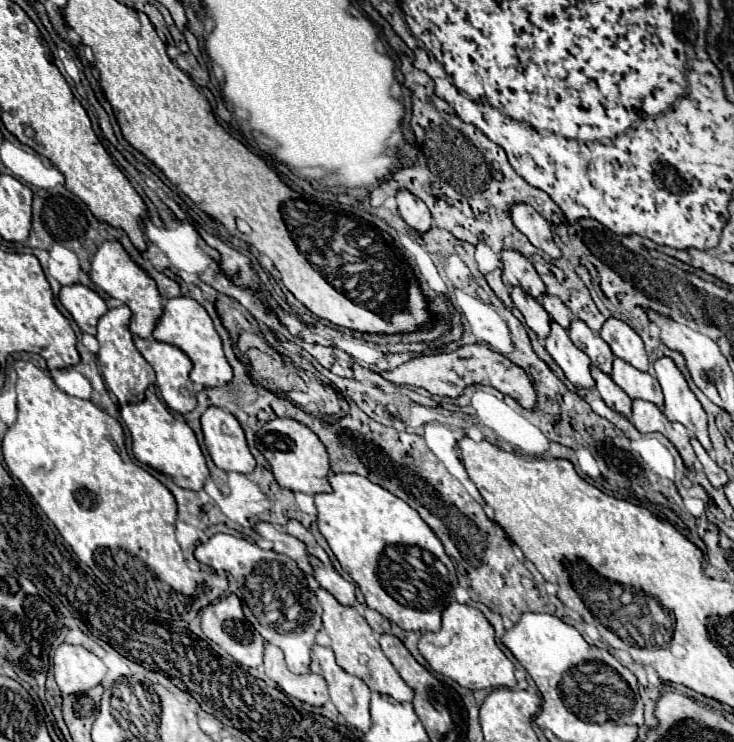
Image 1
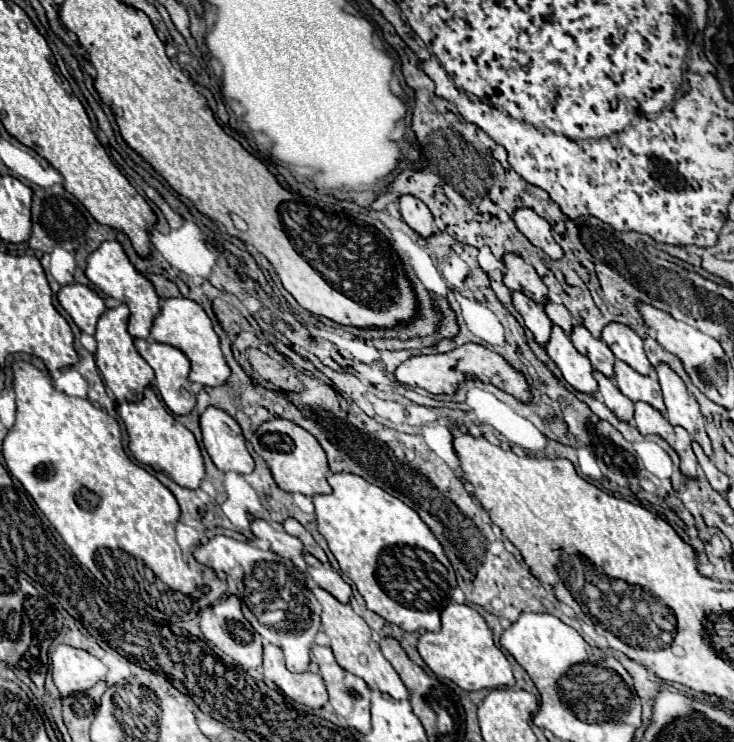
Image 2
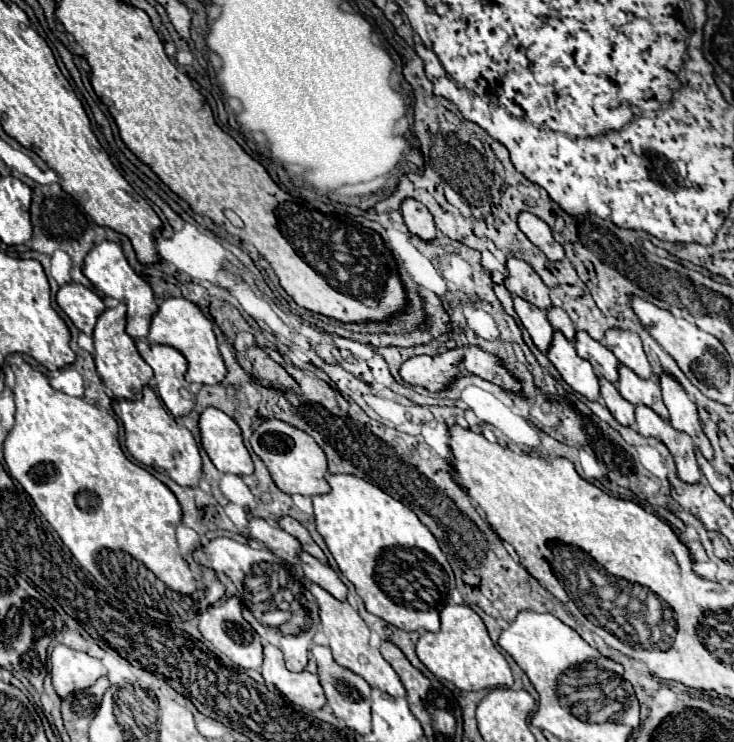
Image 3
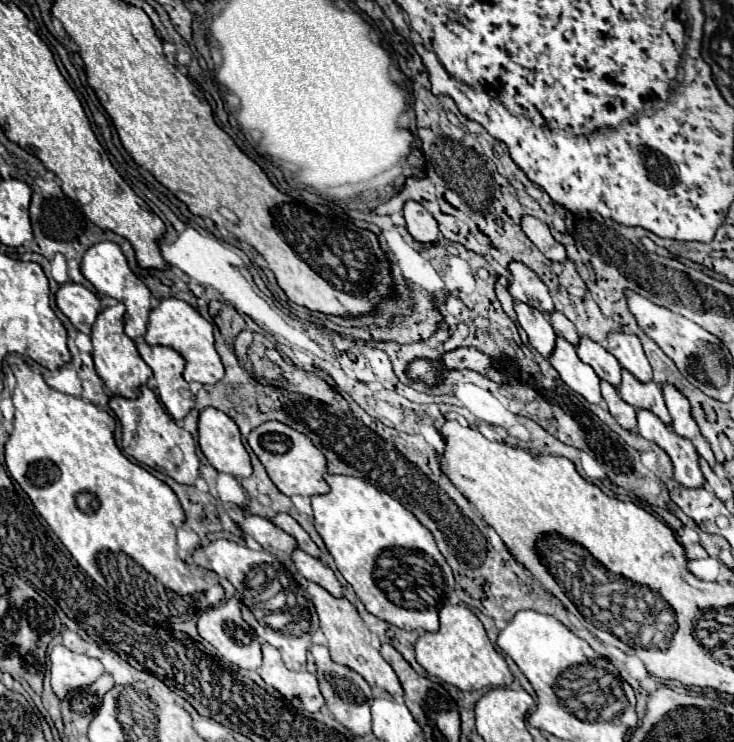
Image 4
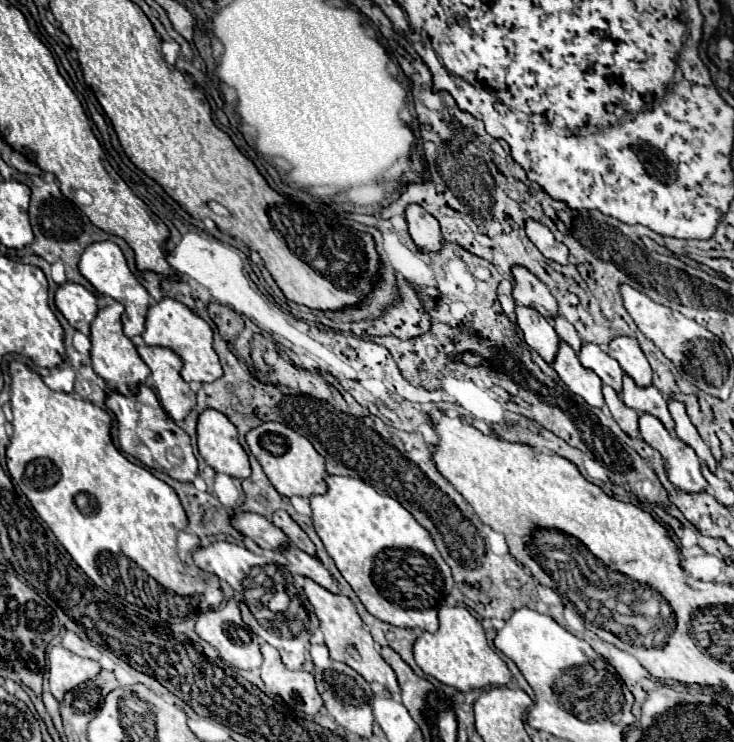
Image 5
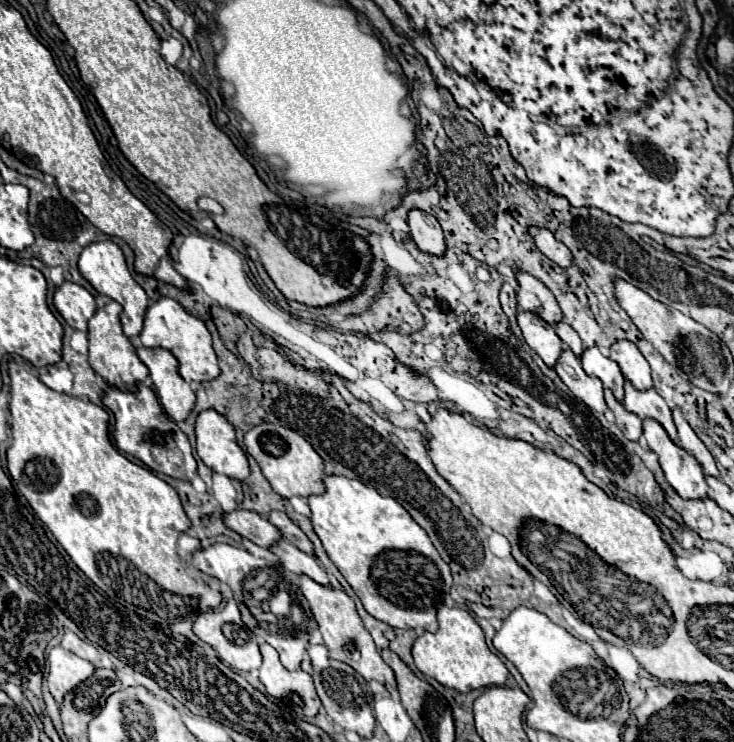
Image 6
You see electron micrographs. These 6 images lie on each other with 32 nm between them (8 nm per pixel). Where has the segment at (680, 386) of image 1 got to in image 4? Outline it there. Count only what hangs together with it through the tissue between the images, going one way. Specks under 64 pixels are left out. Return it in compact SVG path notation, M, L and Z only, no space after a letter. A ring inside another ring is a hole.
M664 384L662 386L662 392L664 392L664 400L666 400L666 406L670 410L670 416L672 416L672 428L680 434L680 436L686 436L688 440L692 440L694 448L698 450L698 454L710 464L714 466L714 454L712 454L712 448L708 444L708 440L702 436L694 416L692 416L692 404L690 400L672 384Z

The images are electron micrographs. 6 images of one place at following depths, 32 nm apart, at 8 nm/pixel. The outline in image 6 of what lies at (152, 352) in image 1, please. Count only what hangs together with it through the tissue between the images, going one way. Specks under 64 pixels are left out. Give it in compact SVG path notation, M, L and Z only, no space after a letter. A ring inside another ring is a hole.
M146 346L138 348L138 356L150 370L150 378L154 382L160 404L164 406L164 412L176 422L186 420L196 404L196 394L192 392L190 384L184 382L184 378L178 374L176 356L166 348Z

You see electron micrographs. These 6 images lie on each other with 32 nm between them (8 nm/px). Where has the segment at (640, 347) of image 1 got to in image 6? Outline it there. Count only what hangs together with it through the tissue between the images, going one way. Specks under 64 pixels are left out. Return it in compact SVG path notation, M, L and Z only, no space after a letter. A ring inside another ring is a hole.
M616 340L610 346L610 358L618 362L624 378L628 378L638 390L648 390L652 386L650 364L632 340Z

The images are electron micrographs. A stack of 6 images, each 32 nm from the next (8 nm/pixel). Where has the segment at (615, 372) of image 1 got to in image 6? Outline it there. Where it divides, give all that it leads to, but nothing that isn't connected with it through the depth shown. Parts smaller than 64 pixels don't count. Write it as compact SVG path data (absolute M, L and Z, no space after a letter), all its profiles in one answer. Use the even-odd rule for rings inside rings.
M626 380L624 382L624 406L626 406L626 410L638 414L640 418L648 416L648 418L658 420L664 426L664 430L670 434L670 438L676 440L676 426L674 426L670 408L654 388L650 388L646 392L638 392L630 384L630 380Z

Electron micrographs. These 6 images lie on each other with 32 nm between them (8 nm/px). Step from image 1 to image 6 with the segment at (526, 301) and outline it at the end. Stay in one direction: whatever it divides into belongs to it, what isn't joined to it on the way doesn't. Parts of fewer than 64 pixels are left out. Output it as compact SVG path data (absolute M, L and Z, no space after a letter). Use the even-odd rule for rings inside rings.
M518 312L518 326L524 334L526 344L550 366L554 368L560 352L562 352L562 340L556 336L554 328L550 324L542 324L534 312Z

